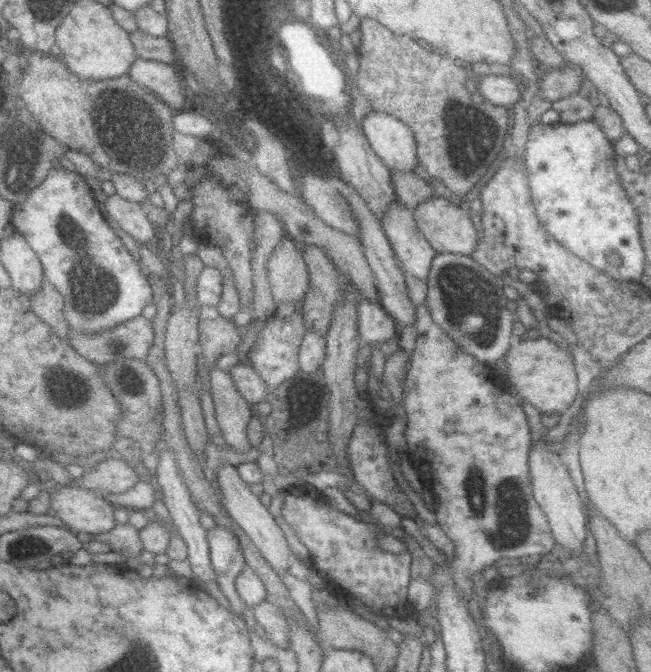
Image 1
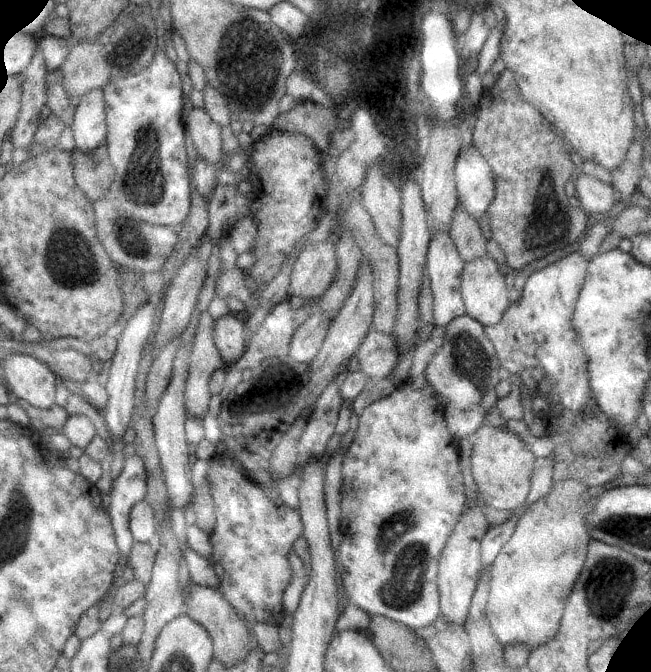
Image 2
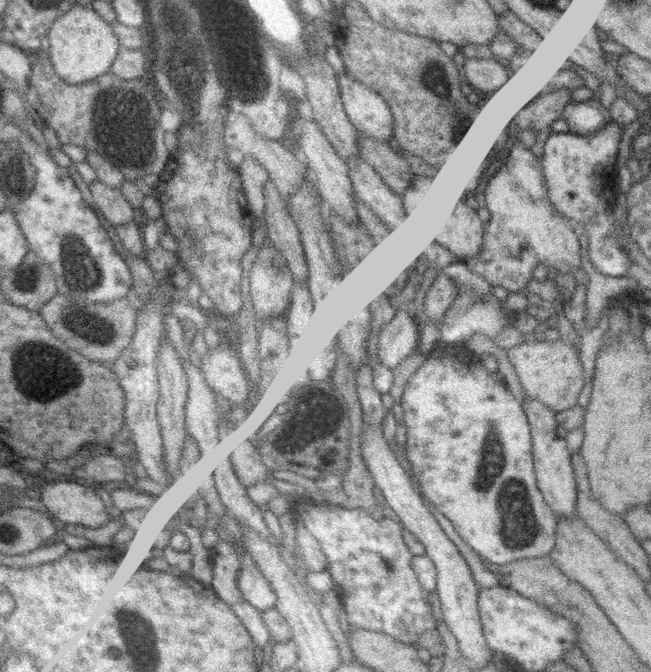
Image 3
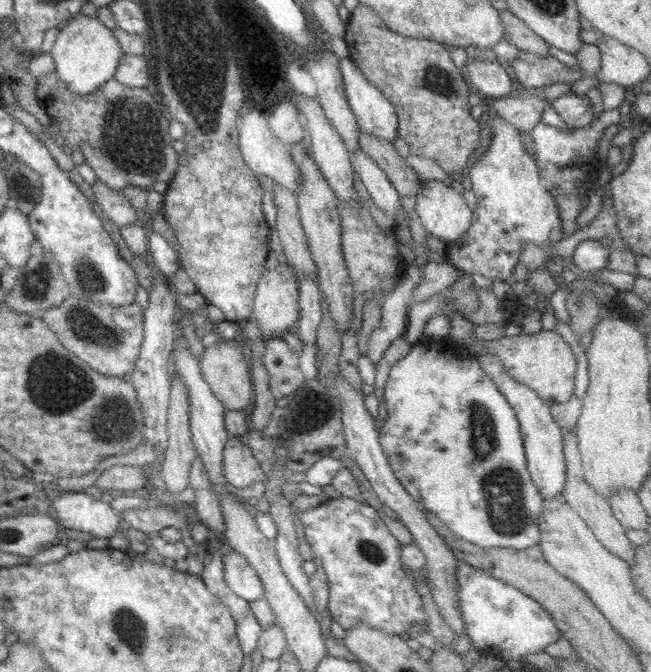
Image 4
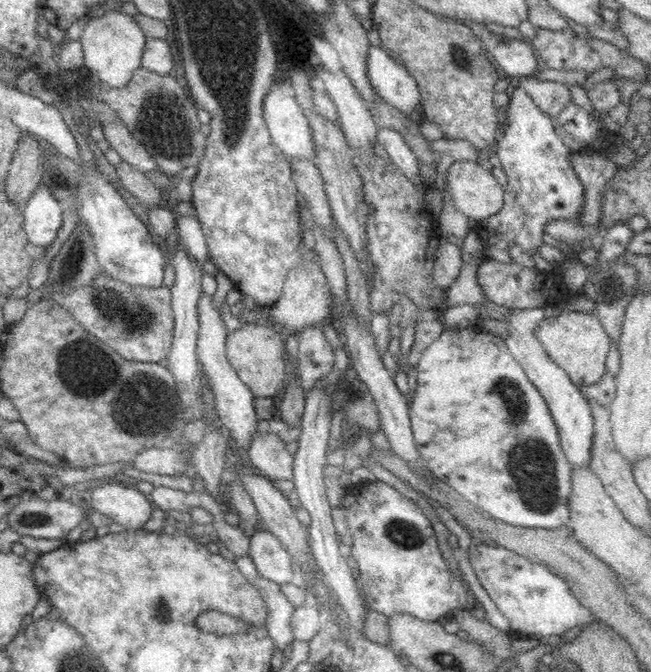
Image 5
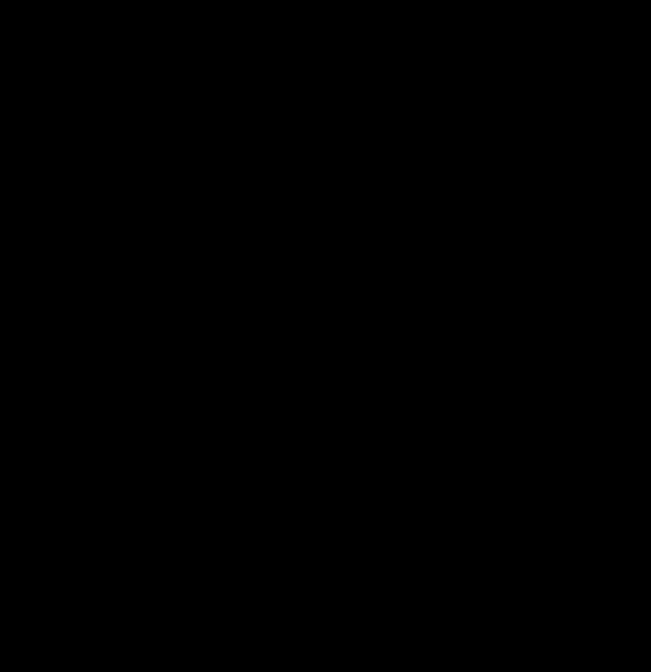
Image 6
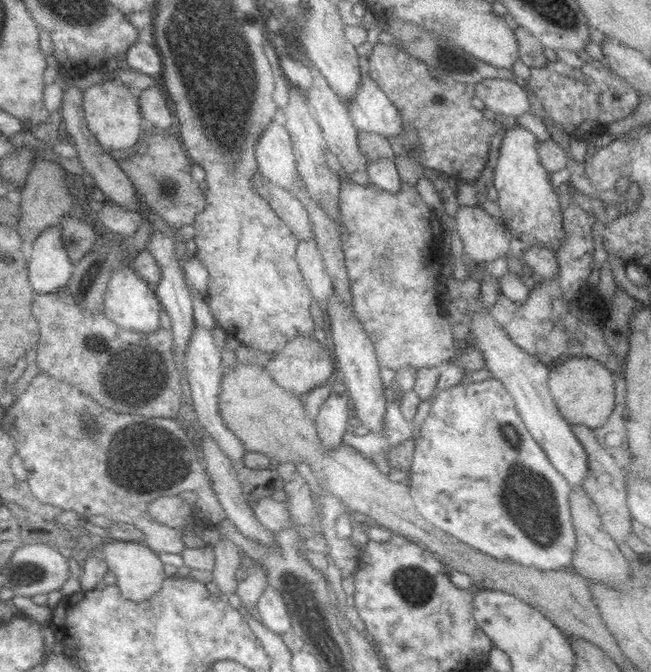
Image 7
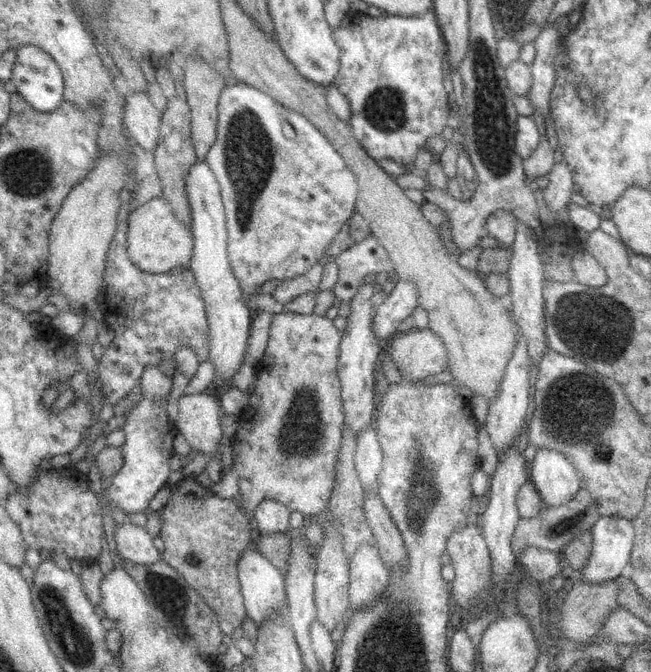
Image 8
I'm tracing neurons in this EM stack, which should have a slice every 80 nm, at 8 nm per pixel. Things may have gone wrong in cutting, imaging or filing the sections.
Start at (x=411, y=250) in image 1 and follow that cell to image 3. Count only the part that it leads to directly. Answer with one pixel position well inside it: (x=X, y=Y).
(x=373, y=192)

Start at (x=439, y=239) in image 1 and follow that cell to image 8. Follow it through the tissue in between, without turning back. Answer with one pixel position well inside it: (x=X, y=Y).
(x=197, y=419)

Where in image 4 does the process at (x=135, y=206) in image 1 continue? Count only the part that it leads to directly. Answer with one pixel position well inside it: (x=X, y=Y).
(x=113, y=202)

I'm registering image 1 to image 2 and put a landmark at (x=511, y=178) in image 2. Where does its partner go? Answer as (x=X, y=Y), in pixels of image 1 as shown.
(x=416, y=110)

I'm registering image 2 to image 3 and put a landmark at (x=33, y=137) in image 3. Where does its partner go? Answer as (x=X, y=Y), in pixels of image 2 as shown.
(x=161, y=30)

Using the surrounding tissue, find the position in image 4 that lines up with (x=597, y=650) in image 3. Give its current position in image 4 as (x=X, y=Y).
(x=590, y=645)

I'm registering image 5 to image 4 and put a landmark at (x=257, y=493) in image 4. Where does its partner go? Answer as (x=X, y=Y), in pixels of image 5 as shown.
(x=290, y=478)

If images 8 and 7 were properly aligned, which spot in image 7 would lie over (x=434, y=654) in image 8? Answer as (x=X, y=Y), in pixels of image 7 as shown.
(x=178, y=95)

